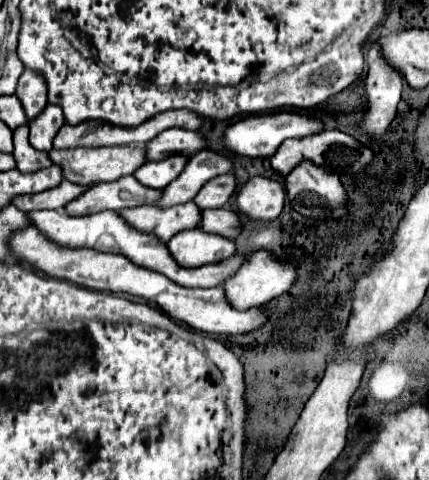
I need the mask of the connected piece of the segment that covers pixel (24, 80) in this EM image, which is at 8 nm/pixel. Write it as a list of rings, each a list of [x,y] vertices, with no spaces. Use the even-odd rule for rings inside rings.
[[[24,70],[24,74],[20,76],[20,82],[18,82],[18,88],[16,88],[16,96],[22,102],[22,108],[28,116],[28,120],[34,120],[48,104],[44,78],[32,70]]]

